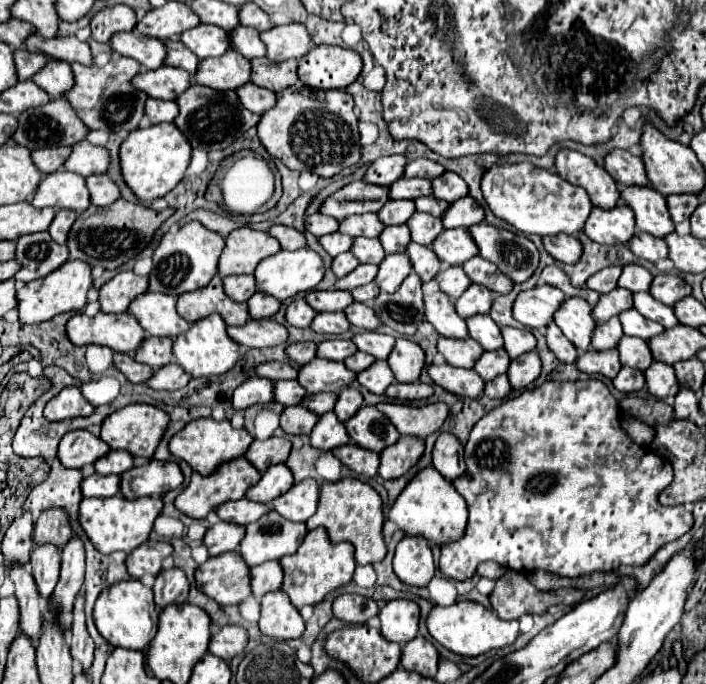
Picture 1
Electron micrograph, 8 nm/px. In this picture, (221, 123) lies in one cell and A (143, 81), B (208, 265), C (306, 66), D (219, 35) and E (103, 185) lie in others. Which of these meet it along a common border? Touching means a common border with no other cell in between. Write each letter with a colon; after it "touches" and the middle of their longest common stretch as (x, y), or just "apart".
A: touches (184, 91)
B: apart
C: apart
D: apart
E: apart

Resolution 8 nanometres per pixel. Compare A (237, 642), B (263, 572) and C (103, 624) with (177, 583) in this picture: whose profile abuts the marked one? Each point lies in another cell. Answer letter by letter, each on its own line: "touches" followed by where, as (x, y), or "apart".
A: apart
B: apart
C: touches (153, 599)

